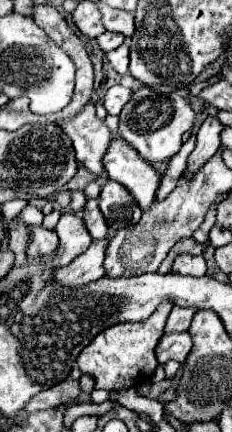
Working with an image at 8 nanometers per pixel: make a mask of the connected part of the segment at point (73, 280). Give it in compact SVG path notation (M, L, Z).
M94 240L92 246L78 258L74 258L68 266L56 268L52 272L52 282L58 286L70 286L70 288L80 288L90 282L96 282L98 278L104 276L104 248L108 244L106 240Z

